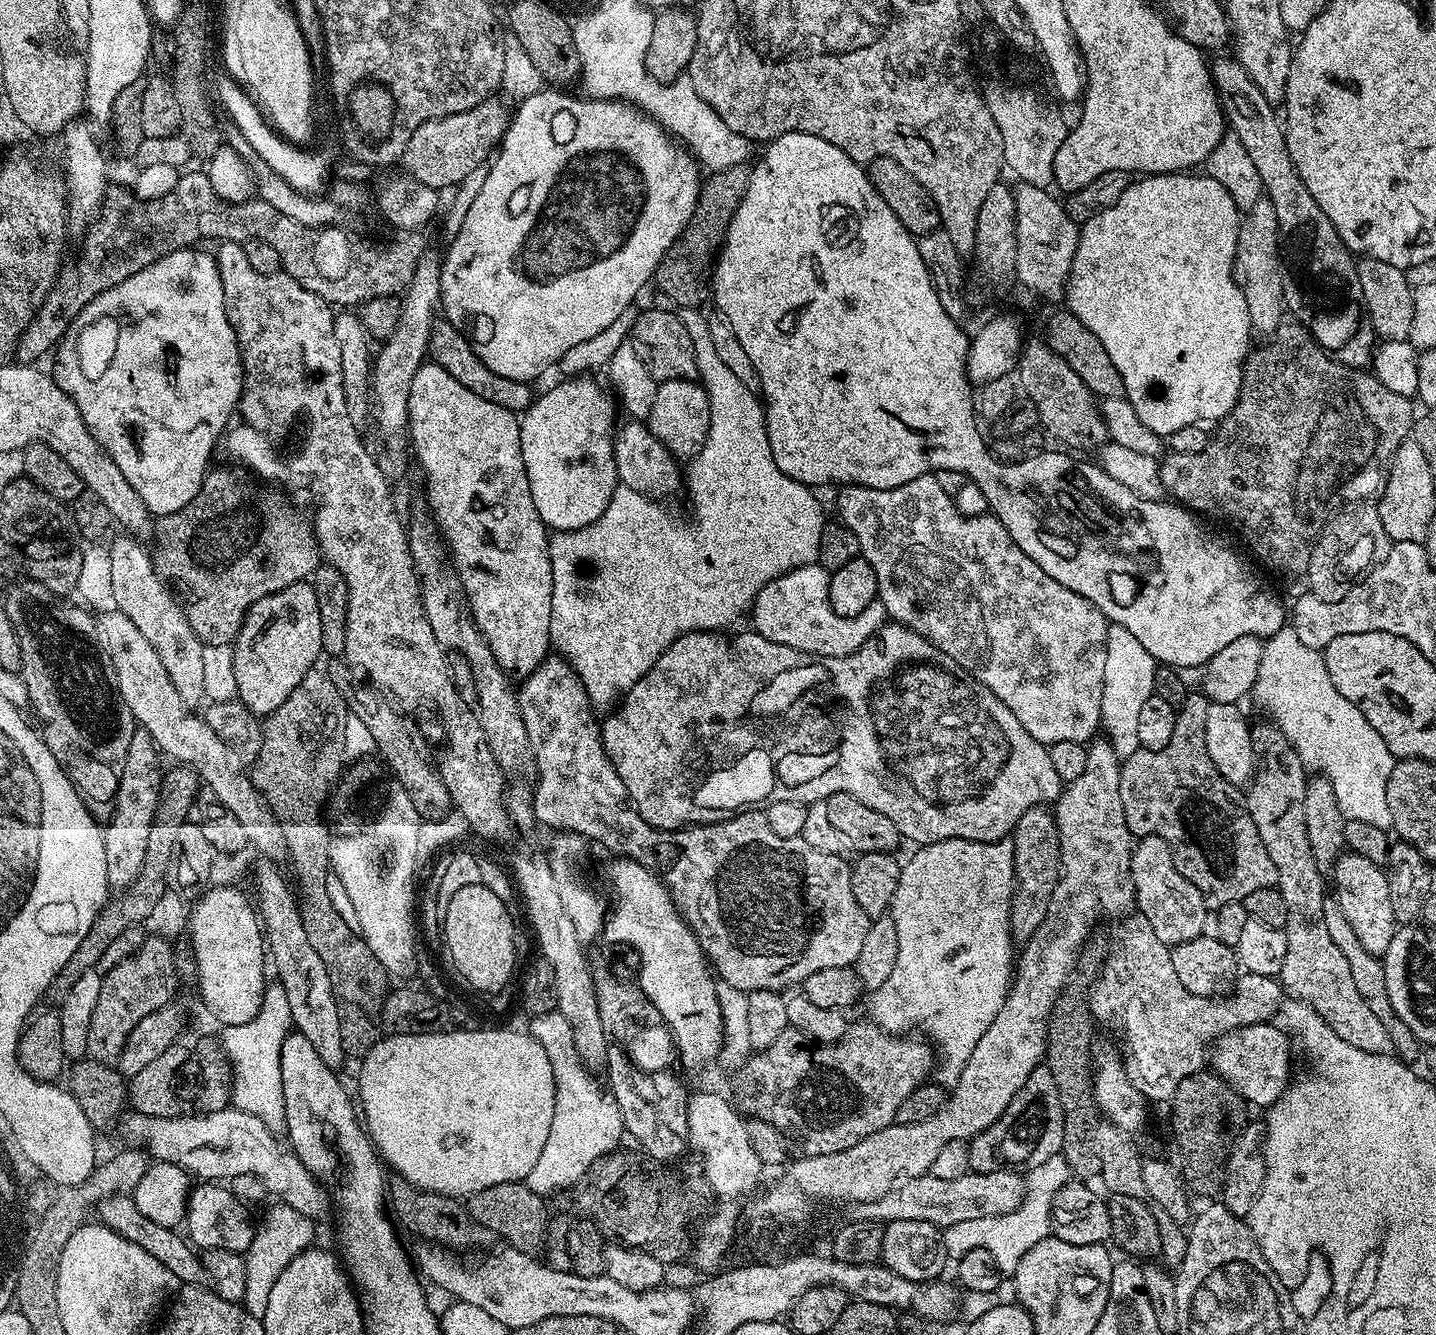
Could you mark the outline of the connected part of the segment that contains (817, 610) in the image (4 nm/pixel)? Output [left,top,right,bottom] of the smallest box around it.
[750,563,889,658]

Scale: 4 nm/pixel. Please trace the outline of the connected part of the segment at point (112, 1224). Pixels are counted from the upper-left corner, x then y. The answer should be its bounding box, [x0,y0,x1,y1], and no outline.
[98,1195,205,1286]

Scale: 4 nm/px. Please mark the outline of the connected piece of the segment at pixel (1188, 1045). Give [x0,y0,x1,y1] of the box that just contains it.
[1088,914,1282,1102]

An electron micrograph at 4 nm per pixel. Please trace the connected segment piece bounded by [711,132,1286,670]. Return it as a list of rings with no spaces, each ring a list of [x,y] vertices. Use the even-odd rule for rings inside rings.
[[[791,132],[771,141],[765,148],[768,149],[765,150],[764,157],[752,168],[750,186],[746,186],[746,194],[738,210],[734,210],[734,218],[724,239],[724,247],[718,253],[711,295],[714,297],[714,304],[716,300],[715,307],[732,324],[734,334],[749,355],[760,380],[759,391],[762,393],[770,454],[774,454],[774,462],[778,470],[782,470],[782,474],[794,478],[799,484],[809,486],[861,484],[874,490],[890,490],[894,486],[906,486],[906,482],[914,482],[914,478],[922,478],[929,474],[965,472],[968,475],[965,477],[976,484],[978,490],[982,490],[982,494],[986,494],[988,512],[996,516],[1002,522],[1002,526],[1006,526],[1010,538],[1014,538],[1014,542],[1023,552],[1034,558],[1034,562],[1038,562],[1038,566],[1042,566],[1042,570],[1046,570],[1046,574],[1050,574],[1054,582],[1062,582],[1066,590],[1082,594],[1082,598],[1089,600],[1109,622],[1130,630],[1130,634],[1134,634],[1134,638],[1142,642],[1142,646],[1157,662],[1169,668],[1199,669],[1207,665],[1208,661],[1214,658],[1214,654],[1218,654],[1218,650],[1230,646],[1230,642],[1235,642],[1237,638],[1243,636],[1267,638],[1275,634],[1279,628],[1285,627],[1286,604],[1284,608],[1283,602],[1268,589],[1269,581],[1251,563],[1248,565],[1226,541],[1219,540],[1203,524],[1205,521],[1183,504],[1144,500],[1134,490],[1122,486],[1122,482],[1114,482],[1114,478],[1110,478],[1110,474],[1103,472],[1095,463],[1071,460],[1067,456],[1069,455],[1067,451],[1064,453],[1045,450],[1034,458],[1025,460],[1011,462],[999,460],[980,433],[974,385],[969,380],[966,370],[969,333],[964,333],[952,321],[955,320],[953,313],[942,306],[934,282],[926,270],[926,262],[922,262],[922,254],[916,245],[917,237],[908,233],[906,226],[898,222],[898,214],[894,214],[894,210],[890,210],[890,206],[882,202],[878,190],[874,190],[870,182],[867,171],[854,163],[841,148],[826,142],[826,138]]]

